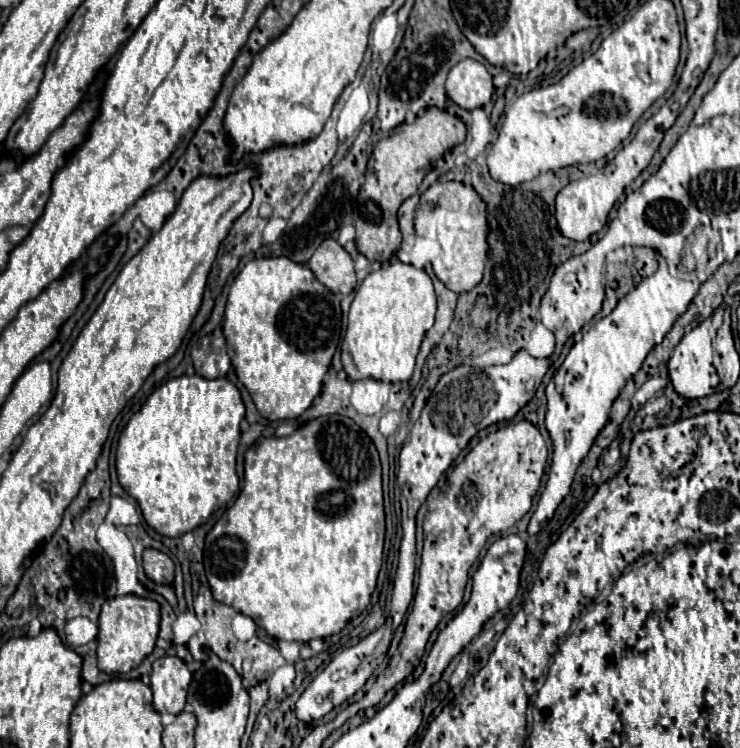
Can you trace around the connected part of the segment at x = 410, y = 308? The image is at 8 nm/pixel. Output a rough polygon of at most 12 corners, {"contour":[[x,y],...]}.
{"contour":[[383,264],[357,288],[341,345],[351,382],[407,382],[437,296]]}

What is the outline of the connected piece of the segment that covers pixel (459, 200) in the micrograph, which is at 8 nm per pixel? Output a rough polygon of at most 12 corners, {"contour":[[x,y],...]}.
{"contour":[[459,180],[431,184],[417,236],[435,236],[433,270],[461,294],[491,250],[487,202]]}

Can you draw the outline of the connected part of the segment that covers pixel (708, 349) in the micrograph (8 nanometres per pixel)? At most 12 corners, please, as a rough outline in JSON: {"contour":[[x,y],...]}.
{"contour":[[713,320],[693,328],[673,350],[669,376],[683,398],[719,388]]}

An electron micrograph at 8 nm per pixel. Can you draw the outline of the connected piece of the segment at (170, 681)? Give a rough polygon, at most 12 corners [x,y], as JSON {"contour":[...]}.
{"contour":[[179,656],[155,660],[153,708],[179,714],[193,674]]}

